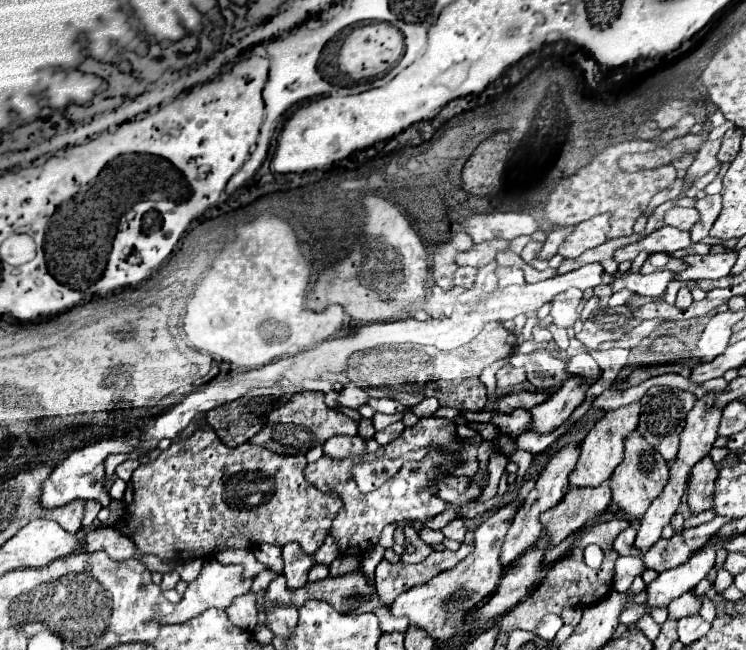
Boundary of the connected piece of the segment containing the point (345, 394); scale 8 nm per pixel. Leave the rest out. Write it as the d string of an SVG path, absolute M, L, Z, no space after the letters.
M347 382L343 386L343 390L339 392L339 398L337 398L337 404L339 406L345 406L345 408L359 408L367 402L367 392L361 390L359 386L355 386L353 382Z

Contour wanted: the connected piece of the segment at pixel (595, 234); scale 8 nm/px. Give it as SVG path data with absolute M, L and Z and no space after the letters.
M605 214L593 216L585 222L581 222L573 228L573 232L559 246L559 254L563 258L577 258L585 250L603 244L607 240L605 238L607 230L609 230L609 216L605 216Z

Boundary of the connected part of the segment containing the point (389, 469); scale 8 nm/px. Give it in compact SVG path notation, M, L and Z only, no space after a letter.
M421 448L417 452L409 452L409 454L405 454L405 456L397 458L397 460L391 460L387 456L379 456L379 458L371 460L371 462L359 462L359 464L355 464L353 466L353 476L355 476L355 482L357 482L357 486L359 486L361 492L371 492L373 486L377 488L387 478L391 478L403 466L403 462L409 462L409 460L419 462L425 456L427 456L425 448Z

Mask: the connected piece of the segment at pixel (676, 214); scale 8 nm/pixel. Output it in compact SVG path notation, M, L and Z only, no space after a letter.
M671 208L665 212L663 222L667 226L679 228L679 230L689 230L697 222L697 218L699 218L699 214L695 208Z

